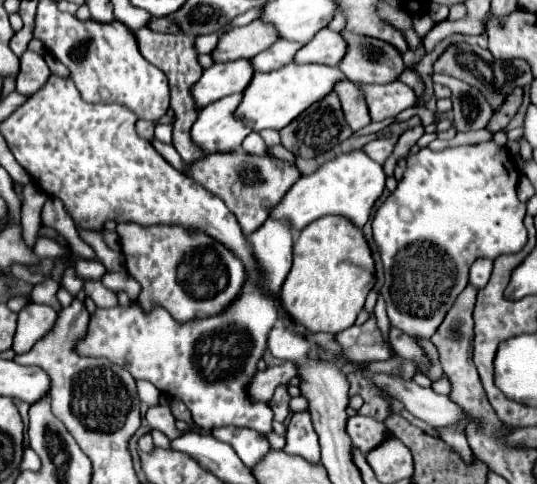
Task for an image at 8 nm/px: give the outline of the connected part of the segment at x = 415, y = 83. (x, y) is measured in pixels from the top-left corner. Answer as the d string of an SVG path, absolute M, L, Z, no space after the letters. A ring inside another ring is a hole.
M406 68L406 70L404 70L400 82L406 82L406 84L416 92L416 96L420 96L420 94L424 92L424 84L422 84L420 76L416 74L416 70L412 70L412 68Z

